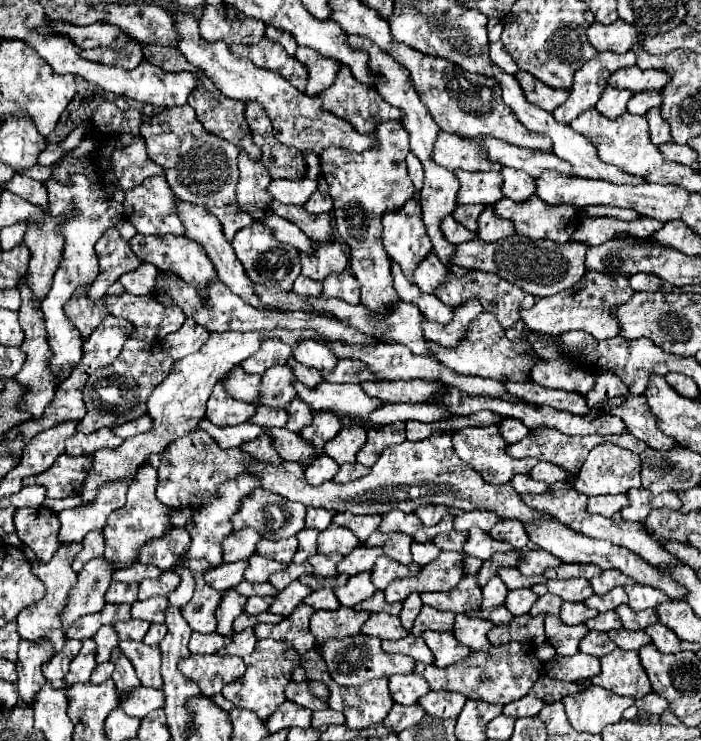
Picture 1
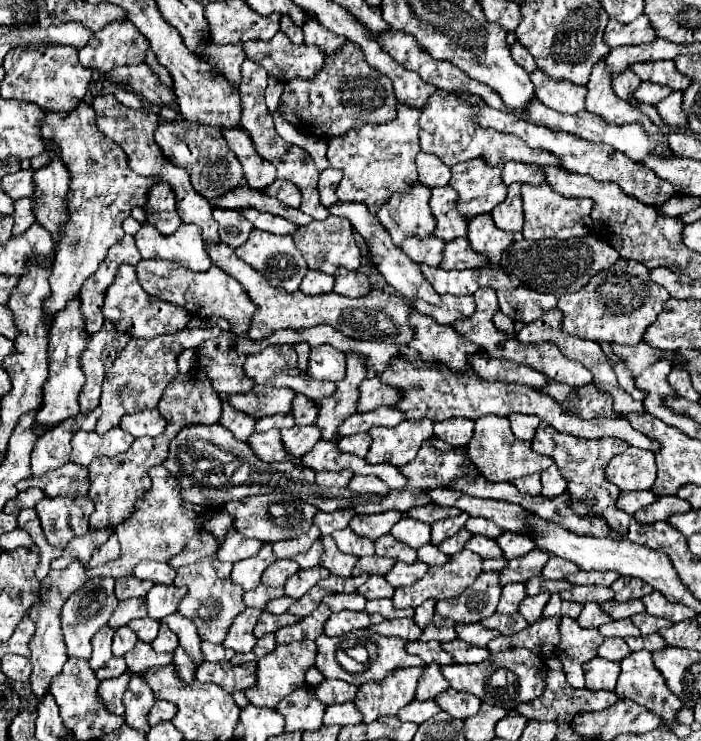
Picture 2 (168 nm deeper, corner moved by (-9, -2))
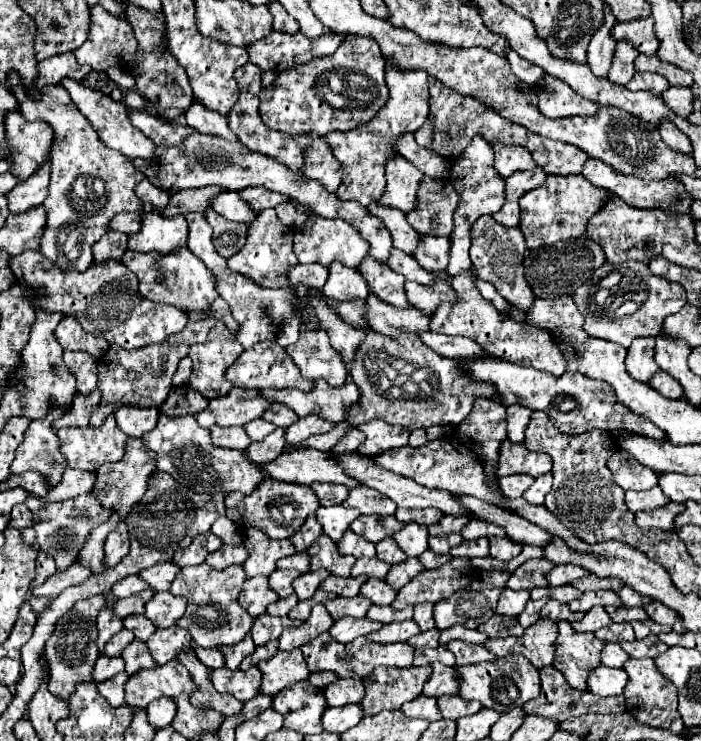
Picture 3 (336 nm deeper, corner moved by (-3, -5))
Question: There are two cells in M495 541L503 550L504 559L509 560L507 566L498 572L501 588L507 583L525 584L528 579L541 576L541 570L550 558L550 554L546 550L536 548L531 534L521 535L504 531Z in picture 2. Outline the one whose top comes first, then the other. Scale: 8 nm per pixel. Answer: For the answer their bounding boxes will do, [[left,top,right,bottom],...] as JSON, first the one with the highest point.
[[495,531,536,560],[498,548,550,587]]

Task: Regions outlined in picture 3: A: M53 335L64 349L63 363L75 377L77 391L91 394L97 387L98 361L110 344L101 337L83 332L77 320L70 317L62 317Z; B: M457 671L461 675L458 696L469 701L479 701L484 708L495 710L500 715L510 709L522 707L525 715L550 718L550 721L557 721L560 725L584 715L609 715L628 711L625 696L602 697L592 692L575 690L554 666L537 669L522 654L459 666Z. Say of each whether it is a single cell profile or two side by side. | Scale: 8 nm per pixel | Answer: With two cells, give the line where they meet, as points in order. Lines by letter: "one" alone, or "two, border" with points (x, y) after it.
A: two, border (64, 350), (84, 351), (97, 361)
B: two, border (539, 669), (539, 692), (521, 706)

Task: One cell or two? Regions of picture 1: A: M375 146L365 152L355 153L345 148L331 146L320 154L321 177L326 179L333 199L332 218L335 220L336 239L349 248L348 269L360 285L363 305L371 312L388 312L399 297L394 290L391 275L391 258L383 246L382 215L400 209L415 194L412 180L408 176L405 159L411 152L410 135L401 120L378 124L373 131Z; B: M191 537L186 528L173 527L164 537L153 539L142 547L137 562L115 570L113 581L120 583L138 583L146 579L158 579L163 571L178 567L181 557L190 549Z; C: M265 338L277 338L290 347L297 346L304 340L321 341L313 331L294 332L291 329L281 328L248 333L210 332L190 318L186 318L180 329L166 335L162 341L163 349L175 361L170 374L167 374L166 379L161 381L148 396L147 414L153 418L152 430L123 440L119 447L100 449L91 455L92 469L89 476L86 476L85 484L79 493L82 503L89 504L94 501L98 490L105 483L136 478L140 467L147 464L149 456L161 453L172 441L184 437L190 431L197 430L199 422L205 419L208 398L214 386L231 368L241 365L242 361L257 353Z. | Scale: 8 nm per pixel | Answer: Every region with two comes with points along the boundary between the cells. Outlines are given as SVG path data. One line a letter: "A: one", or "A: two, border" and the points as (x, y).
A: one
B: two, border (136, 562), (155, 564), (162, 571)
C: two, border (210, 332), (205, 342), (195, 352), (175, 360)

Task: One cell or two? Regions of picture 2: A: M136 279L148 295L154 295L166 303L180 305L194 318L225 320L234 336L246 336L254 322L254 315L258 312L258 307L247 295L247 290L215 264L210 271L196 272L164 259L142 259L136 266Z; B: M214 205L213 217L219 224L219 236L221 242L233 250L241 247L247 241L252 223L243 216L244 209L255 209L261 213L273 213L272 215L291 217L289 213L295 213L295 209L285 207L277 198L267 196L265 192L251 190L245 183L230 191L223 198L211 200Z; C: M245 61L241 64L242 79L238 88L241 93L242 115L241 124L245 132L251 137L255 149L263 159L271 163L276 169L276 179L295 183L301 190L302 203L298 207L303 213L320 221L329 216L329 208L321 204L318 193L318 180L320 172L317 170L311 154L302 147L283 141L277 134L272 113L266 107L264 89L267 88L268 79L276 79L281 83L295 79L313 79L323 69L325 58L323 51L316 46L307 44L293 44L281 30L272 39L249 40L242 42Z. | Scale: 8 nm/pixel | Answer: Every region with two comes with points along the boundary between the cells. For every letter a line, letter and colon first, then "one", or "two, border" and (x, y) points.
A: one
B: two, border (214, 207), (235, 208), (241, 212)
C: two, border (246, 59), (257, 62), (270, 77)

